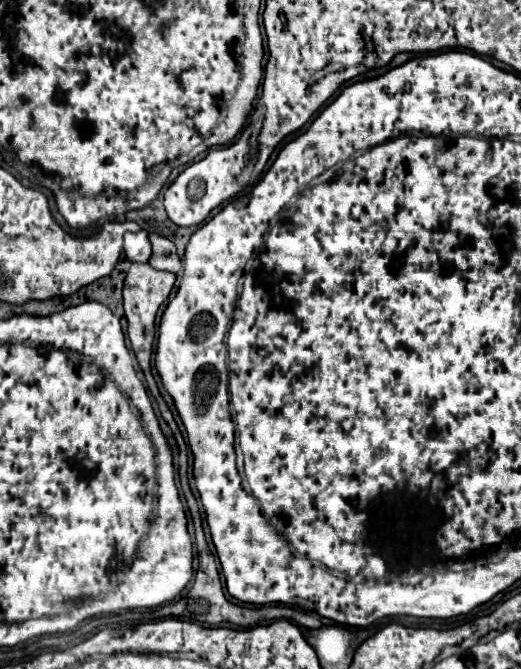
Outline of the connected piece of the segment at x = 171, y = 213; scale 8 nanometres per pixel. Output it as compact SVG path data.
M251 125L245 128L241 136L230 146L213 148L208 155L198 161L192 163L190 167L186 167L166 189L164 193L164 207L166 213L170 217L170 221L178 227L194 227L204 223L204 219L210 215L210 211L218 205L222 205L224 201L228 201L230 197L238 195L244 187L240 185L240 173L246 165L246 161L250 159L249 137L251 134Z

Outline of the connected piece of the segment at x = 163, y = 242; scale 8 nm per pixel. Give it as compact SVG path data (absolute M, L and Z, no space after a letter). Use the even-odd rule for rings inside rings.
M150 233L148 239L152 243L152 259L148 261L148 265L154 269L178 273L180 271L180 257L176 253L174 243L162 235L156 235L156 233Z

